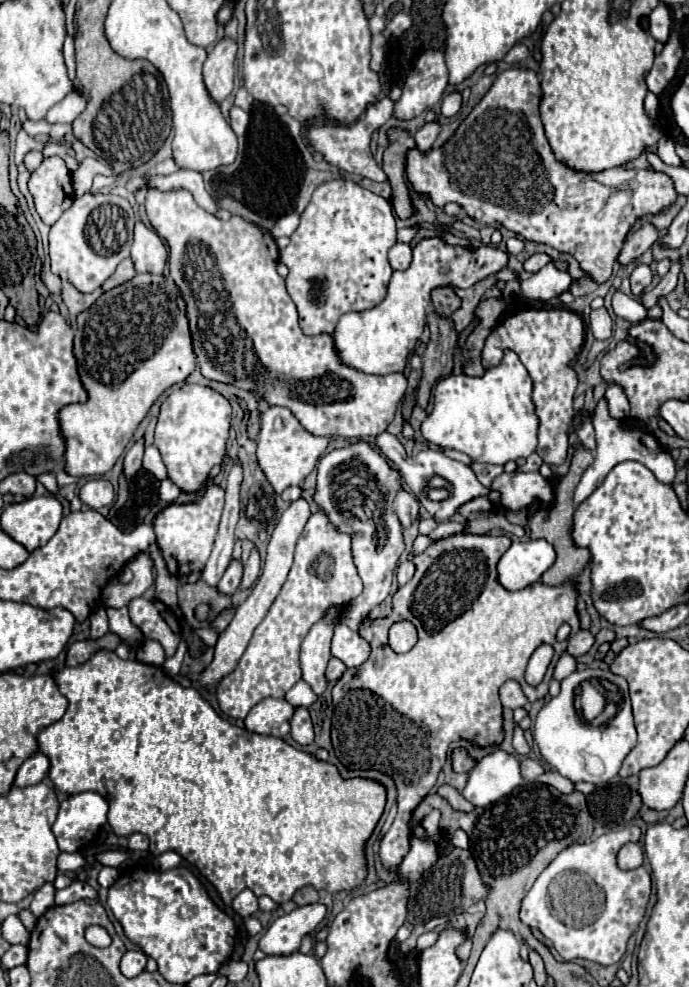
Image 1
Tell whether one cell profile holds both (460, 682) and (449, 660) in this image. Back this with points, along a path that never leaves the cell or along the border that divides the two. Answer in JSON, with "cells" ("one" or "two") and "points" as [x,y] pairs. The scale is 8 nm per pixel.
{"cells":"one","points":[[459,670]]}

